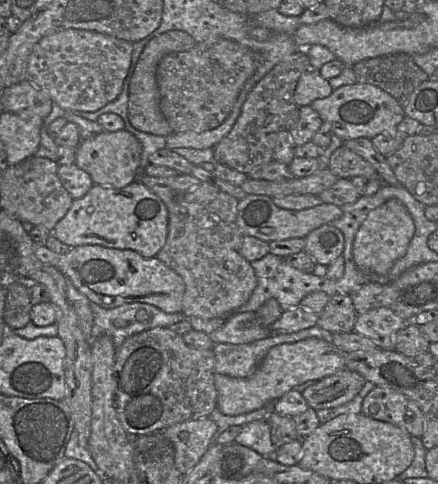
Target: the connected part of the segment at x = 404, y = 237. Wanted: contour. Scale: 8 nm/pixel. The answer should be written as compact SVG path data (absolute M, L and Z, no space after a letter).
M395 198L371 210L358 229L352 246L356 266L364 271L385 275L405 255L415 233L415 225L406 207Z

